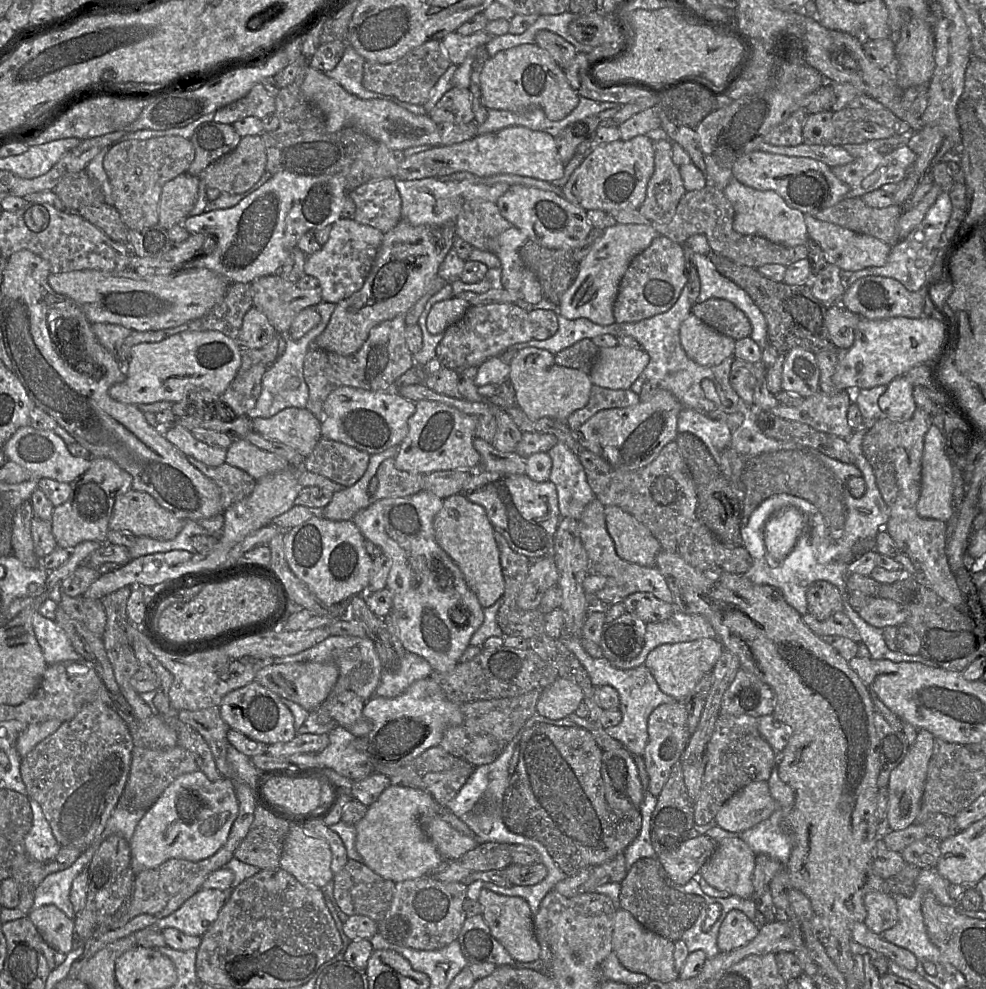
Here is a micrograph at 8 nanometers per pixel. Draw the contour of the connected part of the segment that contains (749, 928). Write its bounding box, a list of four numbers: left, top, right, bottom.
[717,910,758,953]

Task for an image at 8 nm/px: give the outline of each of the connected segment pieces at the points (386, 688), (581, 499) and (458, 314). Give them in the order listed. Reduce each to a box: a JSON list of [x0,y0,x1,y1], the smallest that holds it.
[[374,643,434,698],[547,443,595,518],[426,296,470,334]]

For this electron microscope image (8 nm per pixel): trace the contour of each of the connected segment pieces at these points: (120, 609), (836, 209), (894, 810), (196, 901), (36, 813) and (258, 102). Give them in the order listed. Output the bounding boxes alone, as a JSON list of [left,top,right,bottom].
[[101,586,153,721],[814,198,903,247],[886,730,934,831],[148,889,227,937],[25,798,61,862],[213,83,275,125]]

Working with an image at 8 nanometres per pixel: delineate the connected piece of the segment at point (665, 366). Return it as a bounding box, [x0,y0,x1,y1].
[506,282,934,666]

